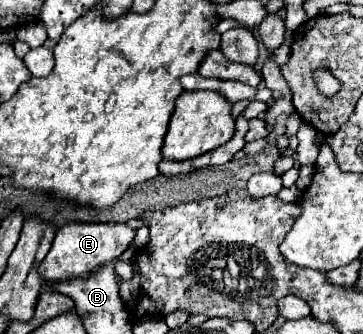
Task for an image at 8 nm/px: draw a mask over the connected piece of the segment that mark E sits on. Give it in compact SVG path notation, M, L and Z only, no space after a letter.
M66 223L56 233L52 249L38 271L44 281L68 281L84 273L92 273L96 267L120 257L134 237L136 231L124 223Z

